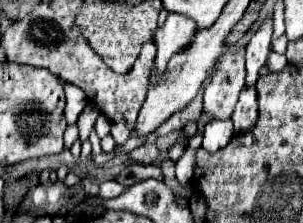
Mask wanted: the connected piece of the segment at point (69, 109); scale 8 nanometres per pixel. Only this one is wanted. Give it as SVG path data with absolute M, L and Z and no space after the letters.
M65 84L65 96L67 96L67 106L65 106L67 124L75 124L77 116L87 104L87 96L81 92L81 88L75 88L73 84Z

